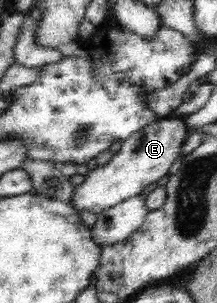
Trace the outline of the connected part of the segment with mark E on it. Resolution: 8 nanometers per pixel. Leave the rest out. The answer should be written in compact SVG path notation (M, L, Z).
M166 117L153 121L152 124L145 125L144 128L134 132L132 136L127 137L121 143L120 150L113 155L113 158L105 166L97 166L85 174L86 181L74 189L69 203L78 212L84 211L84 209L91 211L93 219L95 219L102 211L106 211L106 209L110 209L110 207L114 207L126 199L140 195L140 192L147 186L158 182L164 175L167 175L170 165L179 156L180 148L188 137L186 128L187 124L181 118Z

